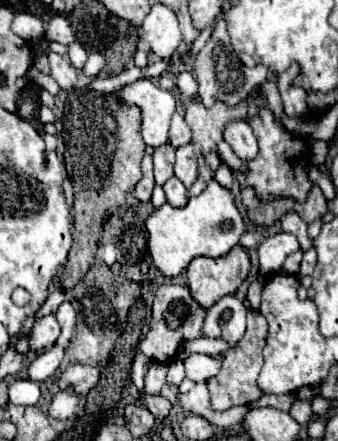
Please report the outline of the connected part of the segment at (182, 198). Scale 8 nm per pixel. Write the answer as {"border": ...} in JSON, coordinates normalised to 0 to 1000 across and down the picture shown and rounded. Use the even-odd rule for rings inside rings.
{"border":[[[506,401],[488,420],[488,442],[494,442],[494,460],[512,465],[512,469],[547,469],[553,456],[559,456],[559,442],[553,442],[553,429],[547,420],[524,406],[524,401]]]}

